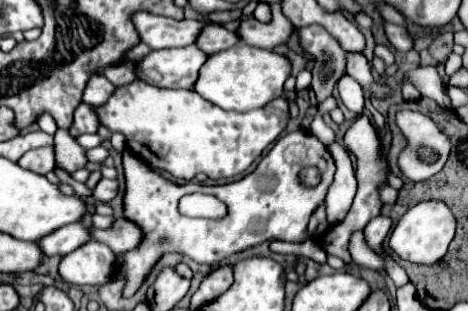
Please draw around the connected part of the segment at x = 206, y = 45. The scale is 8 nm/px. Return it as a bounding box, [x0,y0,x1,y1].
[197,24,241,54]

